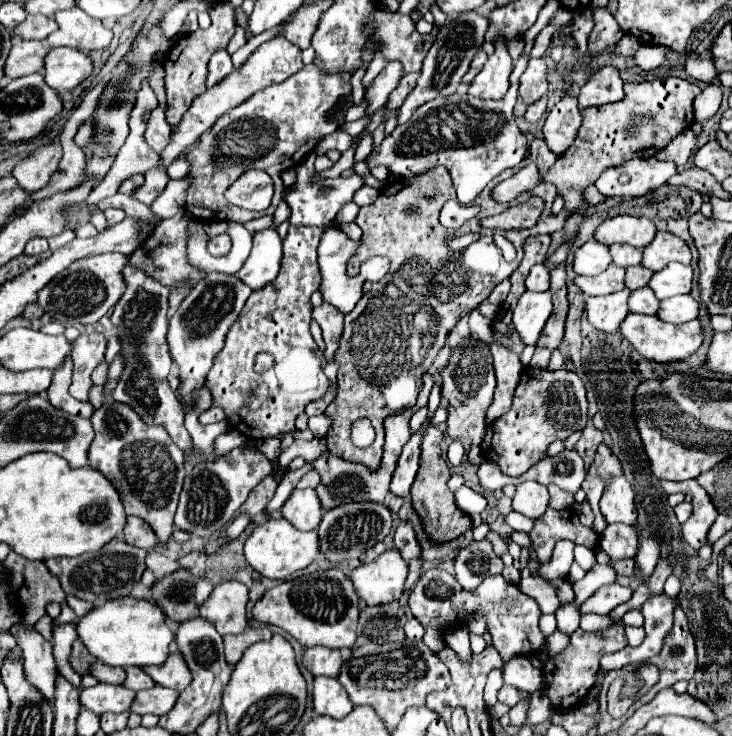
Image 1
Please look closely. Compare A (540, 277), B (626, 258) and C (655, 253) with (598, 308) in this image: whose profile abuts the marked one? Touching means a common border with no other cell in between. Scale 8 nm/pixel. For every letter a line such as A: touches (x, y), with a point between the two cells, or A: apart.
A: apart
B: apart
C: apart

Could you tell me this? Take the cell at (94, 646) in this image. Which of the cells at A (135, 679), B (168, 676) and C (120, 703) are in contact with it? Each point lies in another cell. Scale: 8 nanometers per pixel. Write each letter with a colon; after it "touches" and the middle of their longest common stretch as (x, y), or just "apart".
A: touches (133, 665)
B: touches (159, 663)
C: apart

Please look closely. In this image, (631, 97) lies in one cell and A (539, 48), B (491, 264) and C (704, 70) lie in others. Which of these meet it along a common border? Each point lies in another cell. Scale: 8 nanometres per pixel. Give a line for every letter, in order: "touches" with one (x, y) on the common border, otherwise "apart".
A: apart
B: touches (552, 185)
C: touches (690, 78)

